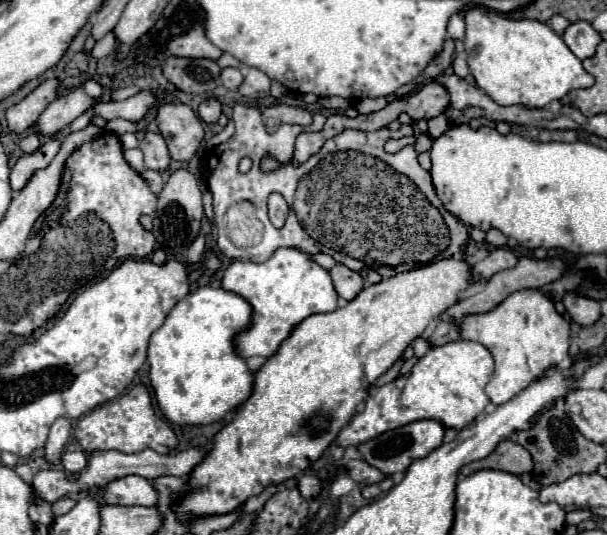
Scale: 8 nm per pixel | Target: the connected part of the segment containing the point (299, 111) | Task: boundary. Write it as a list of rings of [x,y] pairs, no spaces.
[[[275,104],[263,112],[263,124],[267,132],[275,132],[281,124],[299,124],[309,126],[313,122],[311,114],[303,108],[293,108],[287,104]]]

